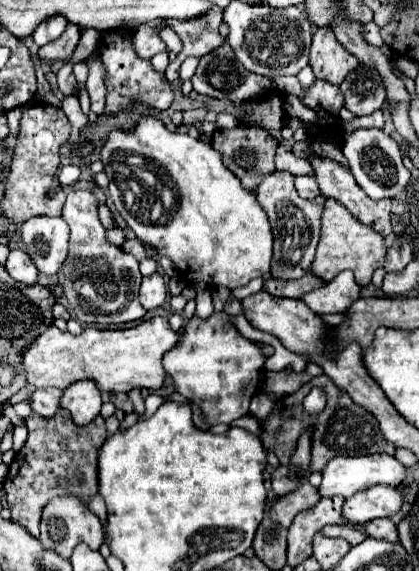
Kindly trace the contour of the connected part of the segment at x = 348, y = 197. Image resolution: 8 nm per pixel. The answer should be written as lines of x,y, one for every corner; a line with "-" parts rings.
319,159
319,161
311,161
313,169
315,169
315,179
319,183
319,189
323,195
337,199
339,203
343,203
353,217
357,217
361,223
369,225
371,229
375,229
377,233
381,233
383,237
393,235
393,225
391,225
391,199
385,201
373,201
365,195
365,191
359,189
355,177
351,175
351,171
347,167
341,167
339,163
331,161
331,159

